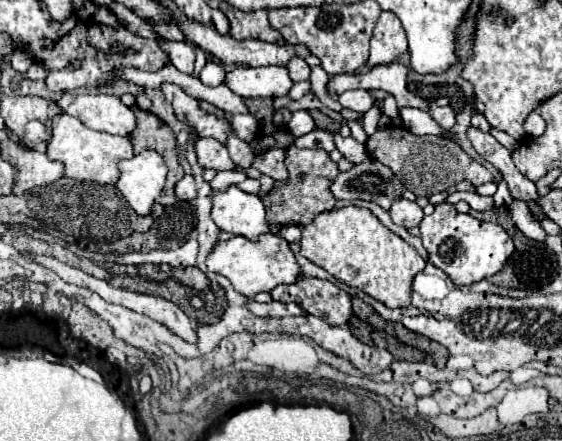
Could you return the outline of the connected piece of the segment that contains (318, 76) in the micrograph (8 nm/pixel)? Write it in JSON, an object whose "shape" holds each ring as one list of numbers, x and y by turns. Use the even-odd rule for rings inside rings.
{"shape":[[313,67,313,69,311,69,311,79,309,79,309,81,311,81,313,93,319,97,319,101,321,101,325,107,329,107,329,109,333,109,333,111,341,111,343,107,339,105,339,101,333,101,331,95,327,95,327,89,325,89,327,79,329,79,329,75,327,75,321,67]]}

